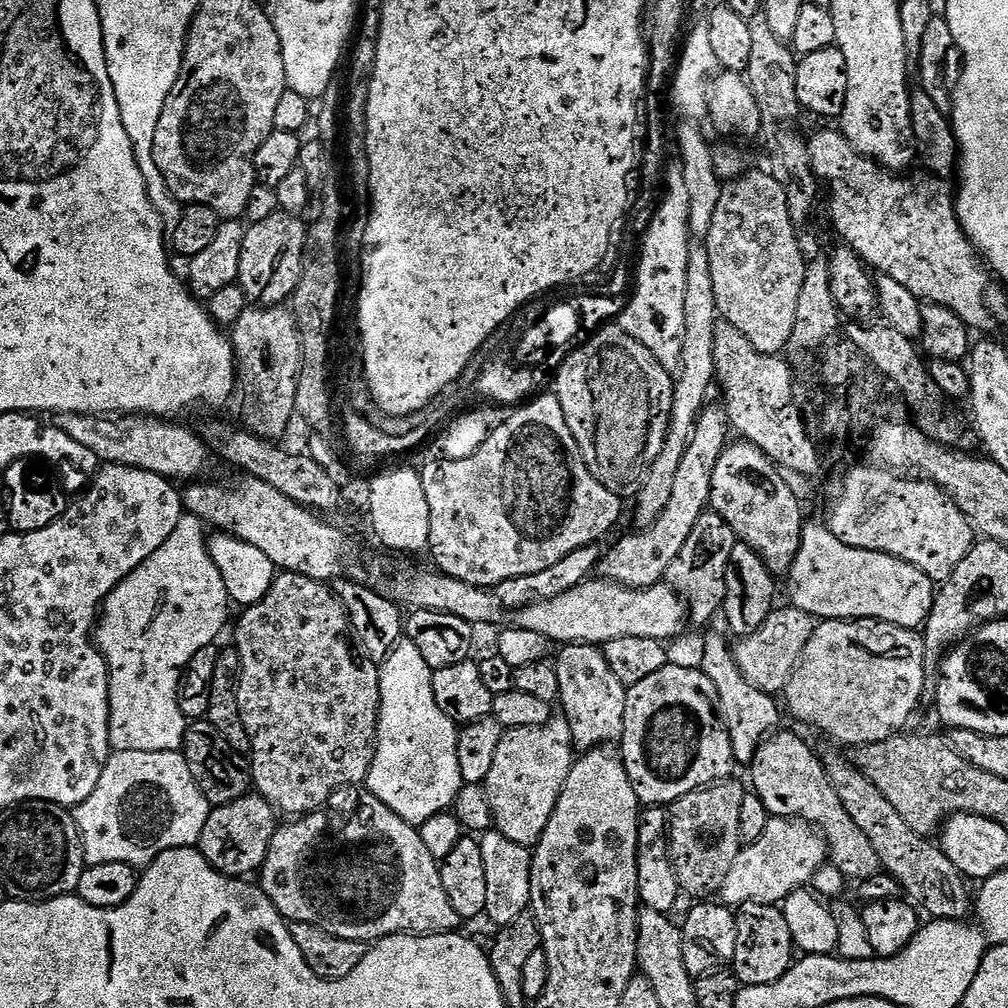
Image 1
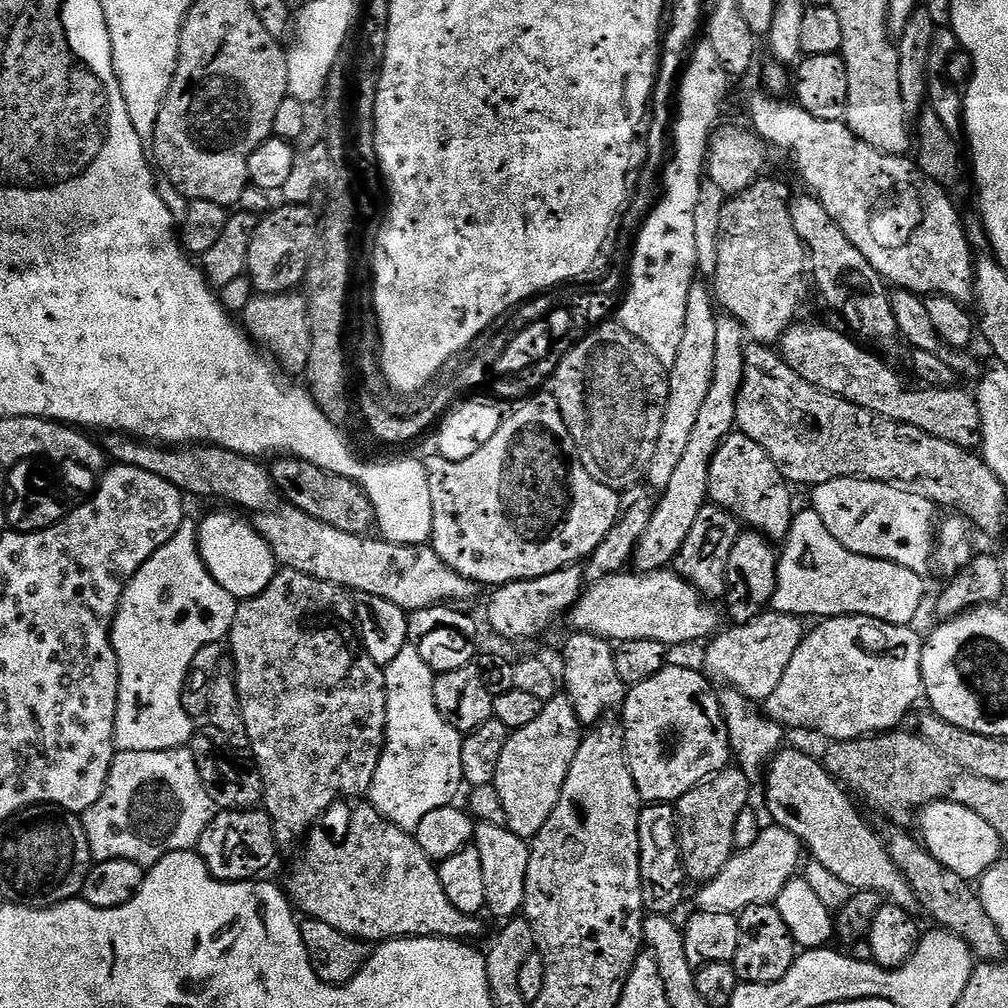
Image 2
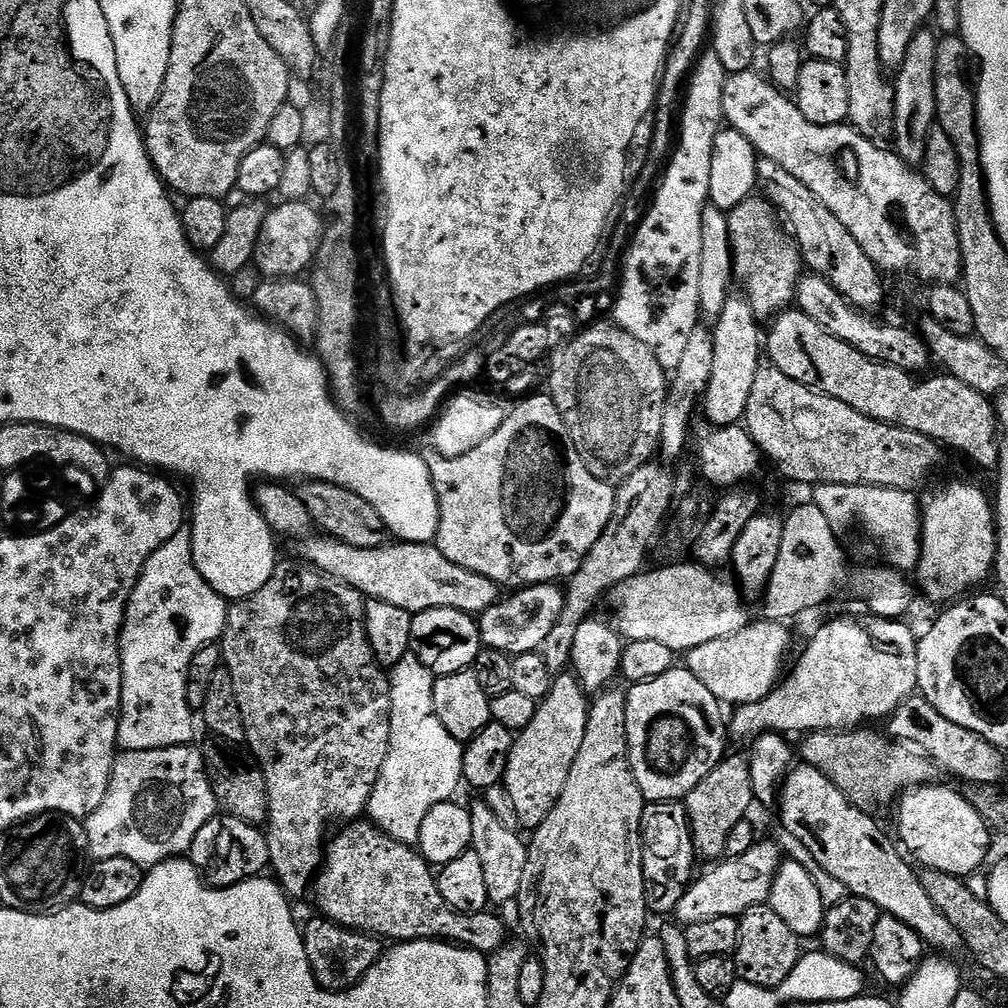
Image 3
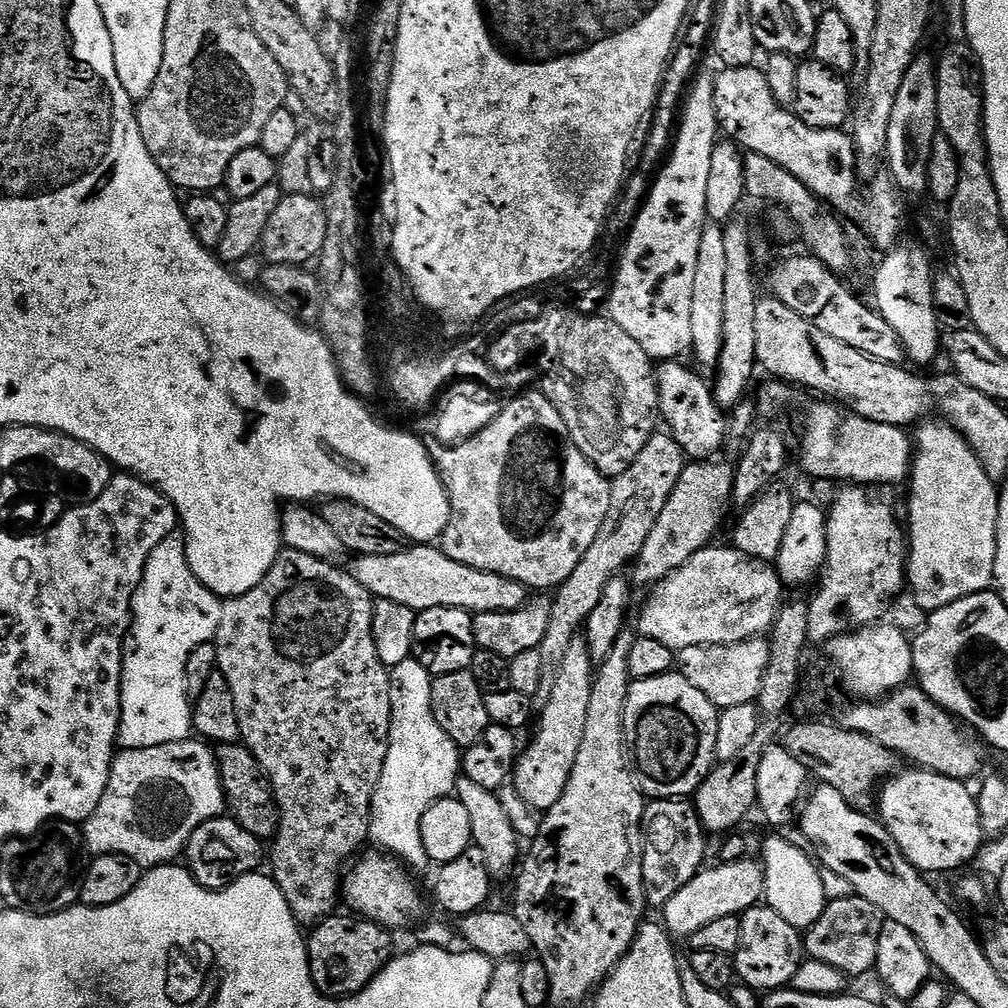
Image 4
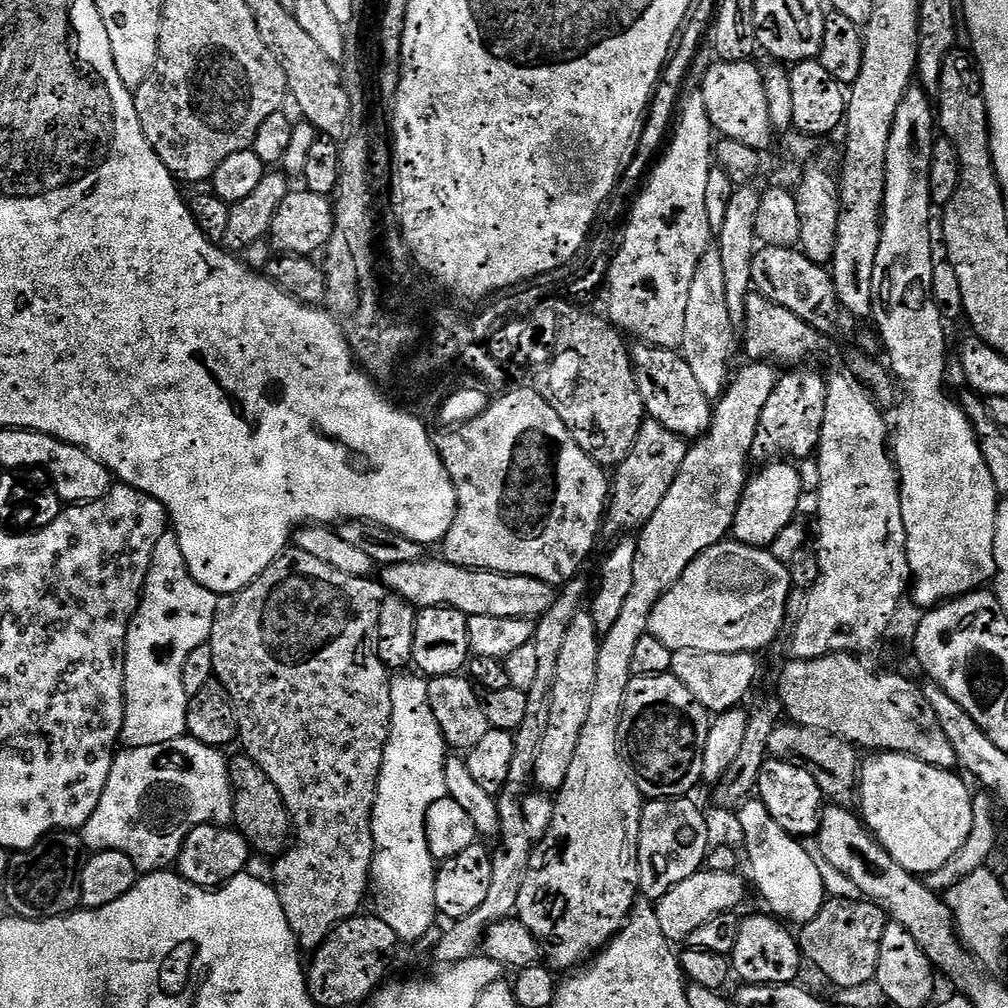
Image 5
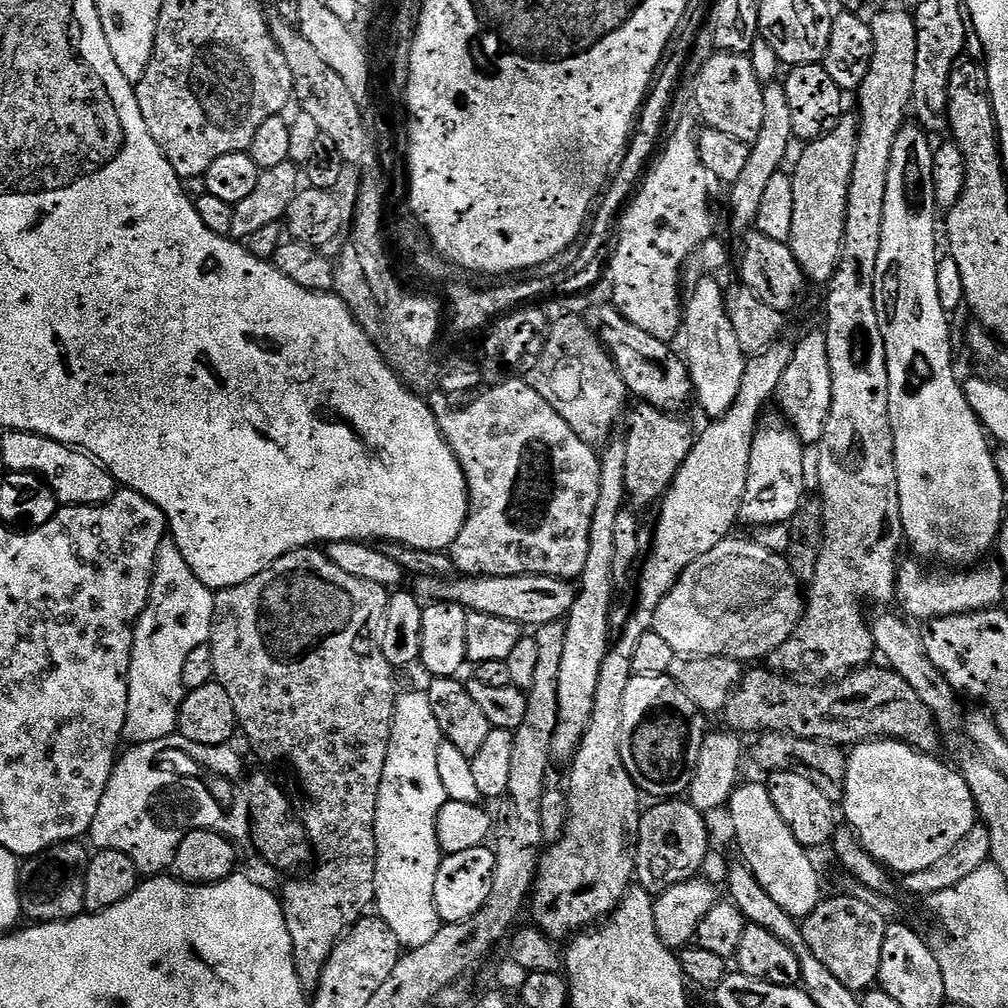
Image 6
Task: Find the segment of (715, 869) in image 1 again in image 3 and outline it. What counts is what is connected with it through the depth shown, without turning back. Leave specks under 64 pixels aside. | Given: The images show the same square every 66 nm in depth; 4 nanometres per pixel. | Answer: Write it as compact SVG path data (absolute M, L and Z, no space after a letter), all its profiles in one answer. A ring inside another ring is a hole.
M725 755L720 764L714 766L714 770L710 770L710 774L706 774L706 778L702 778L702 782L698 782L698 786L694 786L694 790L690 790L690 794L686 797L686 807L688 809L688 824L692 827L692 841L696 847L697 857L701 861L719 861L726 850L726 838L730 838L734 826L738 826L738 822L745 820L749 815L748 811L754 808L752 787L750 786L750 762L747 755Z

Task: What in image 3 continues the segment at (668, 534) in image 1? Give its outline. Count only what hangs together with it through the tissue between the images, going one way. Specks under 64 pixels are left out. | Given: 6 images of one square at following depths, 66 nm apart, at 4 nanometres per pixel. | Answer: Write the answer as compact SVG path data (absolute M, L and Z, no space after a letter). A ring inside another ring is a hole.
M730 294L726 298L726 306L722 306L722 314L715 324L716 328L711 329L714 367L702 397L702 410L704 406L704 416L709 425L729 428L743 421L750 402L750 390L754 390L754 378L762 366L762 328L760 332L761 321L754 314L748 297L743 294Z

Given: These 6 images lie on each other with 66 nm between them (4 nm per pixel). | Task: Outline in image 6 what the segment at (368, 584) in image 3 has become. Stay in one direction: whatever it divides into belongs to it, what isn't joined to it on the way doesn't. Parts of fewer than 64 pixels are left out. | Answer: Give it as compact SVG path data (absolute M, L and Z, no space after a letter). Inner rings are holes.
M457 575L451 580L439 580L434 576L422 576L415 581L415 595L421 601L445 600L467 608L469 612L490 614L494 618L506 618L521 626L529 624L532 630L544 624L563 621L574 606L576 588L567 580L553 576L466 576Z

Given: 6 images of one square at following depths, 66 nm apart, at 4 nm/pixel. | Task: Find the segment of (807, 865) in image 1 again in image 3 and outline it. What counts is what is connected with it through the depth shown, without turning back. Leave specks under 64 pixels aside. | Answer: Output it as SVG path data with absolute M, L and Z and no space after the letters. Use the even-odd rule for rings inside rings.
M759 841L740 858L725 859L717 863L710 872L700 875L689 885L674 913L682 926L697 924L714 917L739 917L752 905L769 901L773 882L784 860L780 847L772 841Z

